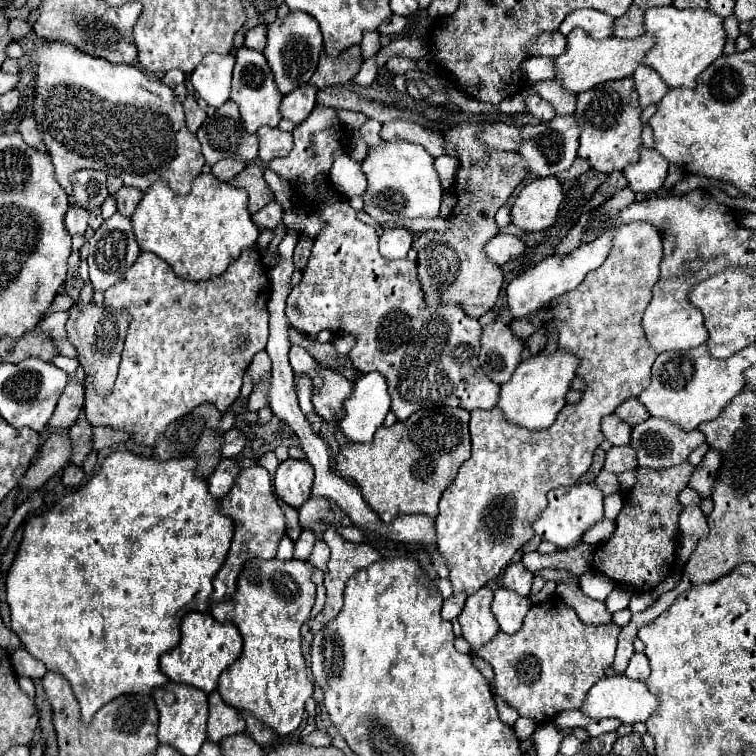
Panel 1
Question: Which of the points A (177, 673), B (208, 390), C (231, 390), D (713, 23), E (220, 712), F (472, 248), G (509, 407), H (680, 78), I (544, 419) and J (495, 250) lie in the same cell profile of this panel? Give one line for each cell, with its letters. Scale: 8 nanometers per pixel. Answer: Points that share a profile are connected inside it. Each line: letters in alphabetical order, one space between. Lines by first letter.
A
B C
D H
E
F
G I
J

